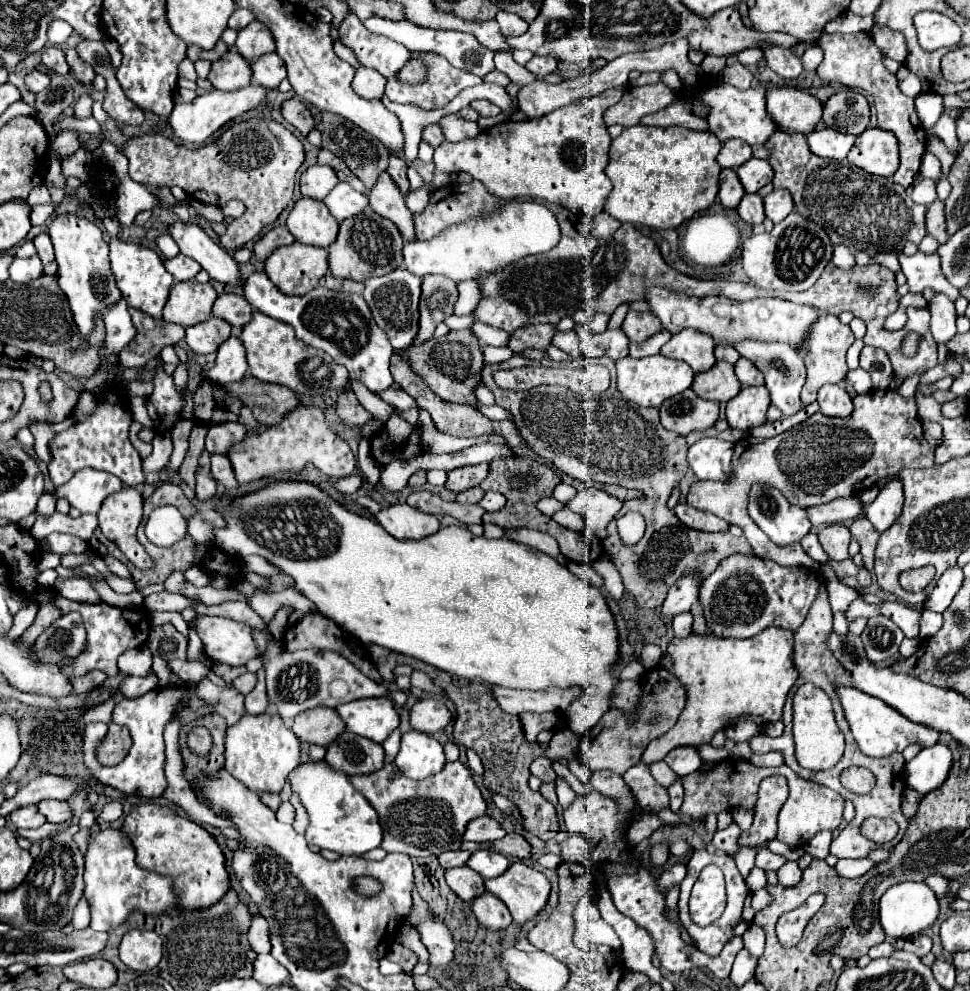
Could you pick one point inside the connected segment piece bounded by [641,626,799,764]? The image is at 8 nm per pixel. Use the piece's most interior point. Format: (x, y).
(726, 680)

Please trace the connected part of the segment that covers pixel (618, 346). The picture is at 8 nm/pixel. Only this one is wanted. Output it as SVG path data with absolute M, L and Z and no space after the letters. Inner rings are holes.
M621 330L591 334L587 340L587 356L609 356L619 360L629 354L629 338Z

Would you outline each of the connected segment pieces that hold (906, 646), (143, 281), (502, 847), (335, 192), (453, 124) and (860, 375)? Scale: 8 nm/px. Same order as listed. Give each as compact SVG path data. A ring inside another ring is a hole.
M905 638L905 640L901 642L899 654L901 654L903 658L909 658L909 656L913 656L913 654L919 650L919 646L921 646L921 640L919 640L919 638Z
M116 217L104 218L103 224L111 238L111 242L109 242L109 246L111 246L111 270L113 270L117 288L121 290L121 296L125 298L125 302L131 308L137 308L137 310L149 314L151 318L159 320L161 310L163 310L163 306L167 302L171 284L173 284L173 276L165 270L161 258L153 250L143 248L139 244L129 244L129 242L117 240L120 223Z
M507 834L505 838L495 840L495 842L491 844L491 848L493 848L495 852L509 854L509 856L519 858L519 860L531 860L531 856L533 856L531 844L529 844L521 834Z
M345 182L337 184L323 202L327 204L329 212L331 212L339 222L343 222L343 220L349 218L349 216L361 214L361 210L365 210L365 208L369 206L367 194L361 194L361 192L353 190L353 188L351 188L349 184L345 184Z
M445 116L445 118L441 118L439 126L443 128L443 134L445 134L445 138L449 142L469 140L469 138L475 138L479 134L477 122L467 122L467 120L461 120L457 116Z
M863 368L849 370L845 380L855 388L857 394L867 394L867 392L871 390L871 378L869 378L869 374L867 374Z

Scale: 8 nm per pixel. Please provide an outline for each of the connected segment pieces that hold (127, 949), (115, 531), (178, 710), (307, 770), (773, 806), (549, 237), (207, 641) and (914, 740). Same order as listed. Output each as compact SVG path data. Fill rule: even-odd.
M139 930L127 932L119 944L119 958L131 970L153 970L161 962L161 936Z
M125 488L105 498L99 510L99 528L113 540L125 556L139 568L151 566L151 558L135 538L135 530L141 522L141 494L135 488Z
M157 688L151 690L149 694L143 694L141 698L133 698L133 700L123 700L121 704L115 706L113 710L113 722L119 726L125 726L131 732L133 738L133 746L129 750L129 756L117 764L117 766L101 766L95 758L95 754L91 754L91 746L89 746L89 734L85 736L85 766L105 784L127 792L127 794L139 794L139 796L147 796L147 798L157 798L163 794L163 790L167 788L167 780L163 774L163 766L165 766L165 744L163 744L163 728L169 720L173 720L173 716L179 716L183 724L193 722L195 718L203 716L205 712L193 712L187 706L187 692L185 688Z
M319 762L297 768L289 774L289 782L309 814L309 826L305 830L309 844L317 844L319 848L333 850L341 856L361 856L381 846L383 830L379 816L373 806L369 806L369 802L351 786L345 774L331 770L329 766L323 766L323 762Z
M769 776L759 786L759 800L749 832L739 836L739 846L761 846L777 834L777 814L787 800L787 782L783 776Z
M535 200L509 202L499 214L489 218L477 218L465 224L457 224L441 232L431 240L415 240L403 246L403 266L411 274L427 276L427 274L443 274L453 278L455 282L467 278L479 278L481 272L493 272L495 268L503 268L519 258L529 254L541 254L551 250L559 242L559 226L555 216L549 212L545 204Z
M195 616L195 620L191 622L191 628L199 634L203 646L205 646L205 654L207 658L211 658L213 662L221 662L227 666L245 666L245 662L249 658L257 656L255 650L255 642L251 638L251 628L243 622L231 620L231 618L219 618L219 616Z
M847 686L837 688L837 694L841 698L845 718L851 726L851 734L853 734L859 750L867 756L883 758L893 752L903 752L909 744L919 744L921 748L927 748L927 746L937 744L937 740L939 740L939 734L941 734L939 730L921 726L917 722L909 722L909 718L901 718L901 714L897 714L897 710L893 710L891 706L885 706L885 702L881 702L879 698L873 698L871 694L865 694L857 688L847 688Z

